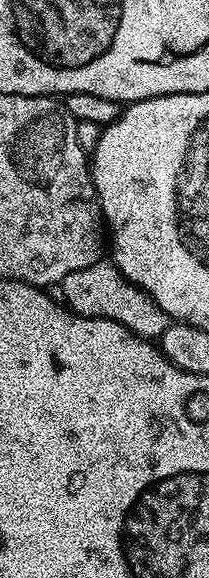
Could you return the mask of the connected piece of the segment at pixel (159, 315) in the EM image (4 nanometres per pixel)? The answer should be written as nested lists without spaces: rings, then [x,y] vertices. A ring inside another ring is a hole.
[[[103,260],[95,266],[80,268],[80,272],[72,272],[64,276],[60,283],[61,301],[75,314],[85,318],[107,318],[124,324],[132,333],[147,340],[161,339],[171,323],[171,318],[145,294],[141,288],[131,282],[118,271],[113,261]]]

